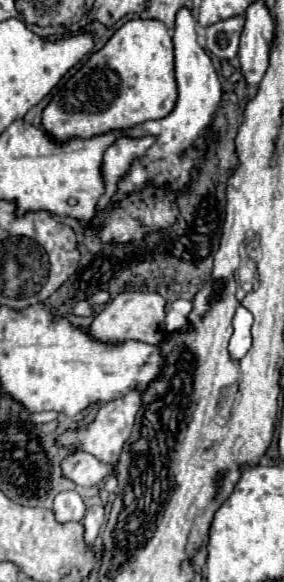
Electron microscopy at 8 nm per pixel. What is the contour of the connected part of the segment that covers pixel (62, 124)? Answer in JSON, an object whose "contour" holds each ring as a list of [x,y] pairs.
{"contour":[[[133,18],[59,88],[43,110],[41,126],[57,140],[91,138],[109,130],[165,118],[175,108],[175,102],[177,82],[171,34],[159,20]]]}

